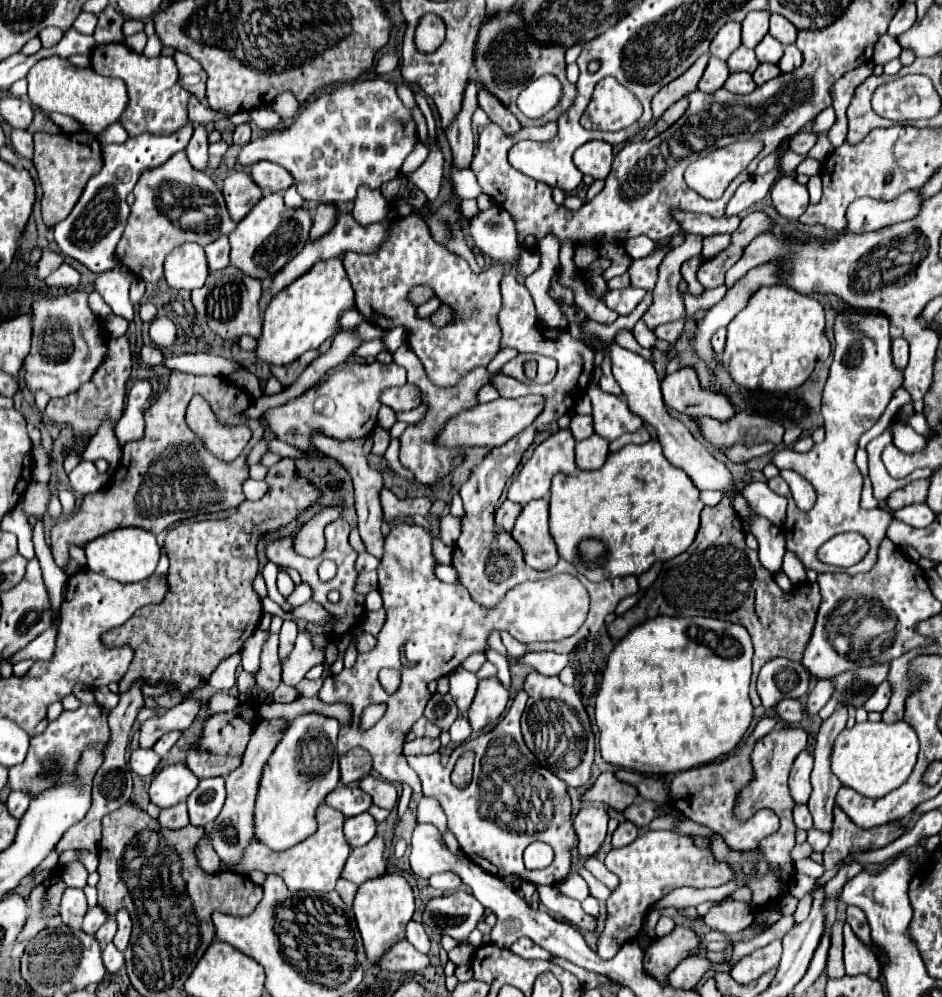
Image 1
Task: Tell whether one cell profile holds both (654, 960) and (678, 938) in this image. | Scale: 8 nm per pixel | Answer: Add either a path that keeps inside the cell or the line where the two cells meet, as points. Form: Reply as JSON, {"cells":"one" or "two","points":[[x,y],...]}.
{"cells":"one","points":[[666,948]]}

